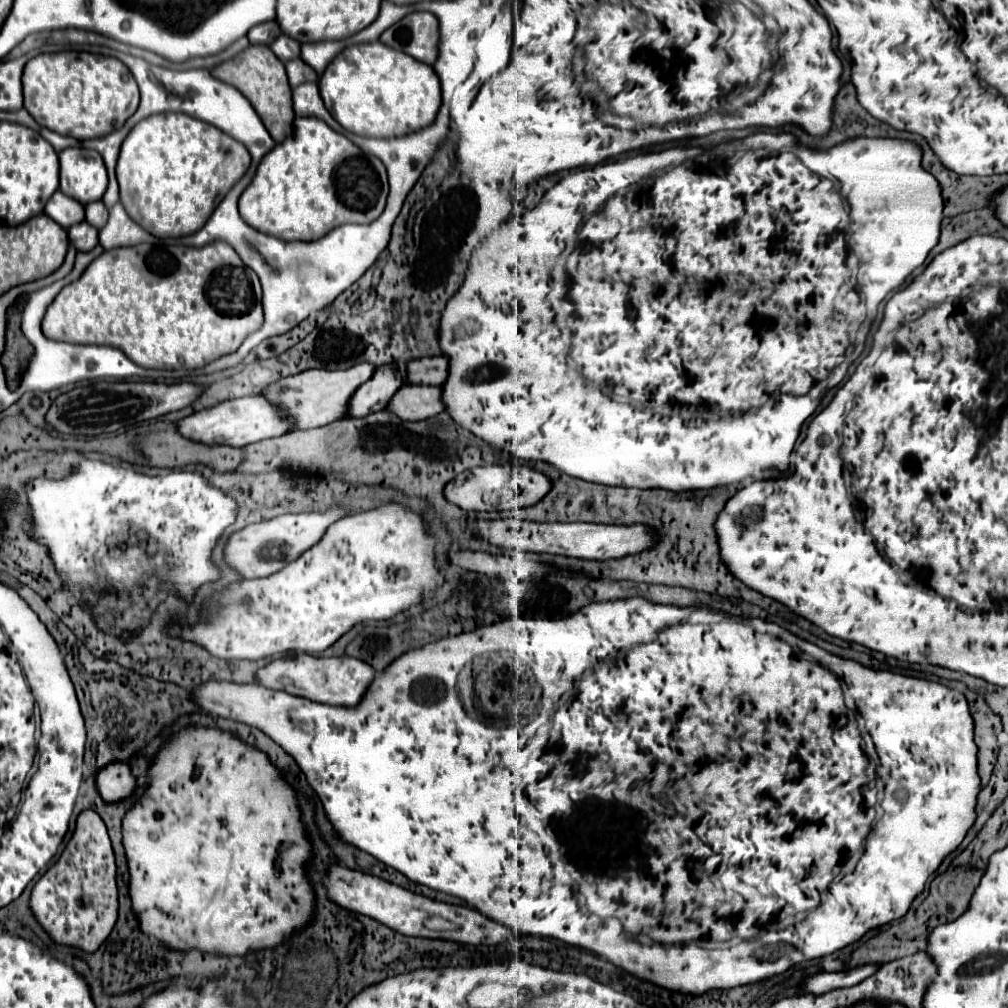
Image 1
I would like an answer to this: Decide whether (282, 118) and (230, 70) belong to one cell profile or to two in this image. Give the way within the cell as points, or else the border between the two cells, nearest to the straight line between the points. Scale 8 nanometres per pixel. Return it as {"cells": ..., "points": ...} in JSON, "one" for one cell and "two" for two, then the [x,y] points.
{"cells":"one","points":[[280,118]]}

